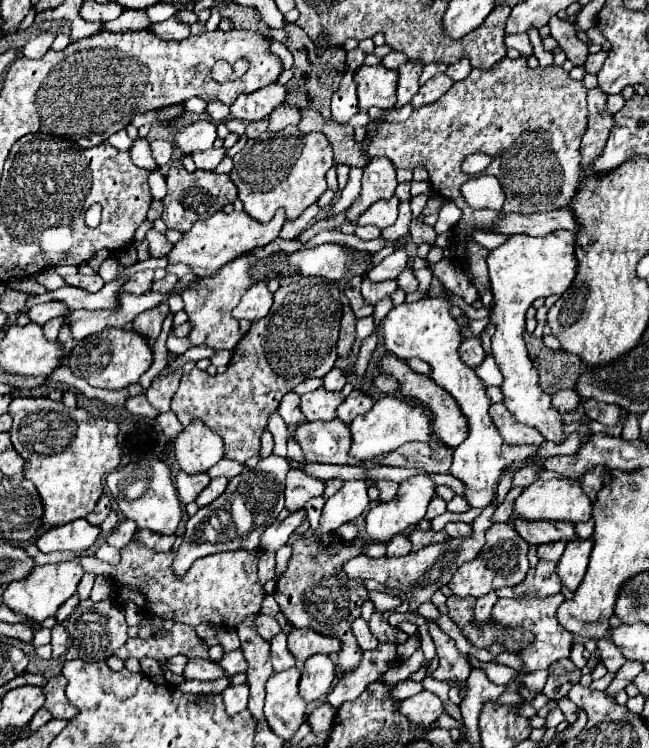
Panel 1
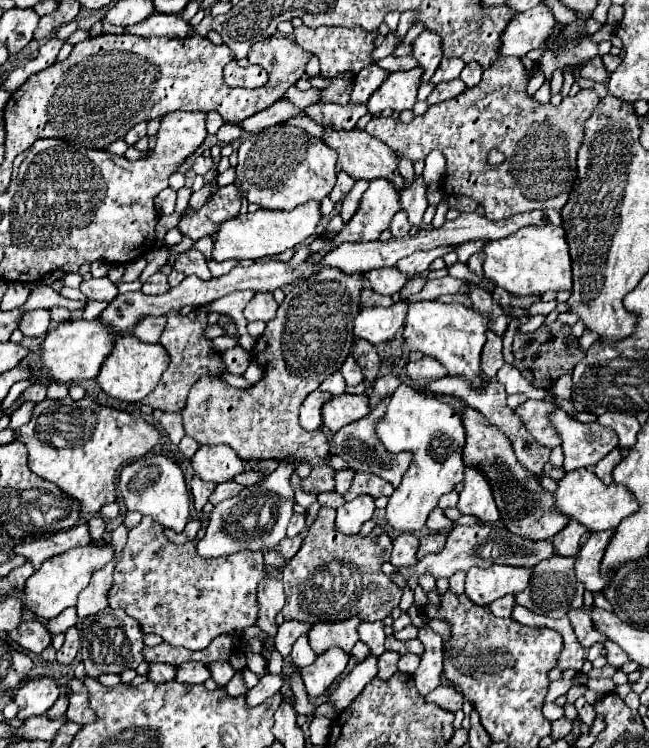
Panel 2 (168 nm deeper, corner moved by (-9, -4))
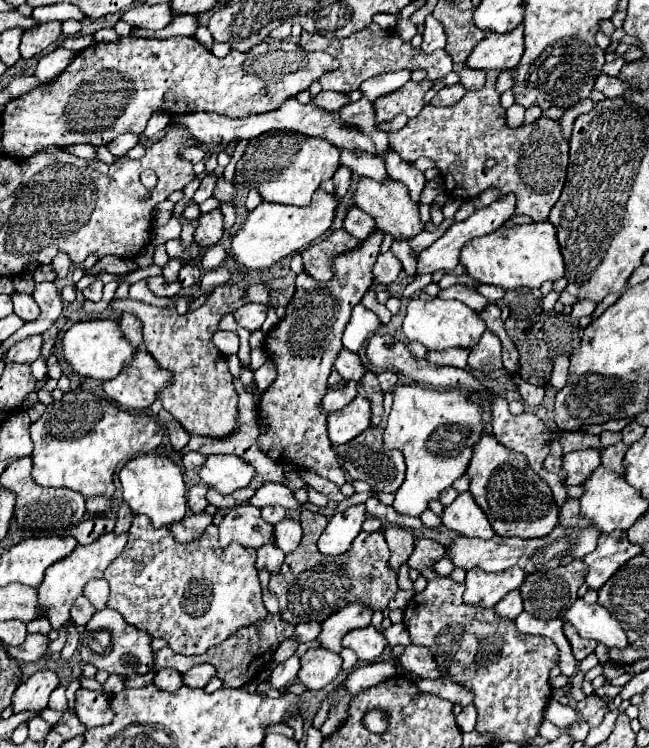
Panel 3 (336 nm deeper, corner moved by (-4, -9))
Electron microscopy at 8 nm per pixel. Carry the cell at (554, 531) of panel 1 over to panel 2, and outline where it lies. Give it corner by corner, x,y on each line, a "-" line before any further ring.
463,406
461,420
465,428
463,462
467,466
479,466
491,480
493,496
505,528
529,540
551,540
555,534
559,534
569,524
569,518
553,510
553,494
543,492
543,488
539,486
539,478
535,474
529,474
529,470
525,470
517,462
505,434
501,434
497,426
489,424
487,418
471,406

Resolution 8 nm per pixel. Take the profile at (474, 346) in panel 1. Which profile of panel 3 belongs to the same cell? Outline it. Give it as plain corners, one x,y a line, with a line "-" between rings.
486,331
480,337
480,341
476,343
476,347
470,351
468,365
476,371
482,371
482,373
492,373
492,371
502,369
500,339
492,331

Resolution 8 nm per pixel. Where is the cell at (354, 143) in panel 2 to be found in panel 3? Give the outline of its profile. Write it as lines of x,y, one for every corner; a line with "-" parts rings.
362,177
358,181
358,191
354,195
354,201
364,213
368,213
376,219
376,227
380,231
390,233
394,239
408,241
408,239
416,237
420,231
424,231
424,223
418,217
418,203
412,203
408,189
402,183
396,183
396,181
378,183
378,181

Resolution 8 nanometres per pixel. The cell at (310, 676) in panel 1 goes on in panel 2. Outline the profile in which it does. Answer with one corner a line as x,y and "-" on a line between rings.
331,648
325,654
317,656
317,660
305,668
301,668
301,676
311,698
319,698
327,692
327,688
343,674
349,656
341,648

